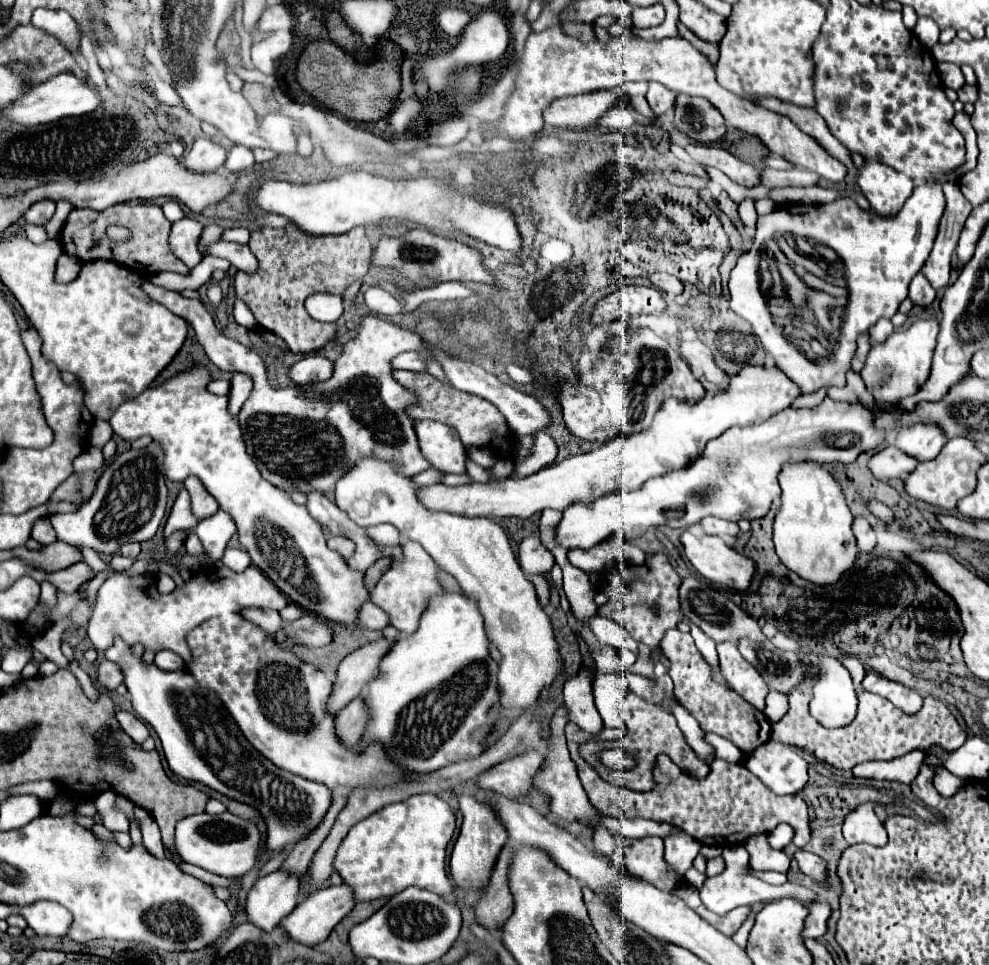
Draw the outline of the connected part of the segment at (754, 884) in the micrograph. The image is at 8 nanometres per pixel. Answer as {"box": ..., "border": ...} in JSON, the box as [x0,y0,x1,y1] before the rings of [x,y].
{"box":[700,846,782,914],"border":[[[726,846],[722,852],[724,860],[726,860],[726,870],[714,878],[706,878],[704,886],[700,888],[700,900],[702,904],[716,914],[726,914],[730,910],[734,910],[736,906],[744,906],[744,904],[756,904],[762,900],[770,900],[770,898],[782,898],[782,886],[770,886],[762,880],[756,880],[754,876],[750,876],[746,872],[748,866],[748,852],[744,846]]]}

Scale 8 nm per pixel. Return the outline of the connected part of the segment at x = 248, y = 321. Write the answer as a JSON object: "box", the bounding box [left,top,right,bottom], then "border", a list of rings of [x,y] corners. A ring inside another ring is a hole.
{"box":[234,300,256,330],"border":[[[236,300],[236,304],[234,304],[234,318],[236,318],[238,324],[242,324],[242,326],[246,326],[250,330],[256,326],[256,320],[254,320],[252,312],[248,310],[248,306],[242,300]]]}

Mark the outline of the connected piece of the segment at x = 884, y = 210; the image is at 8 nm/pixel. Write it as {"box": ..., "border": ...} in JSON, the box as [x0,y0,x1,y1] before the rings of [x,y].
{"box":[858,158,914,216],"border":[[[870,158],[858,172],[858,186],[880,216],[894,216],[914,190],[904,174],[896,174],[896,170],[888,170],[888,166]]]}

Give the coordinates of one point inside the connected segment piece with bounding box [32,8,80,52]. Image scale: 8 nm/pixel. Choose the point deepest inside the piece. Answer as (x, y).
(58, 23)

